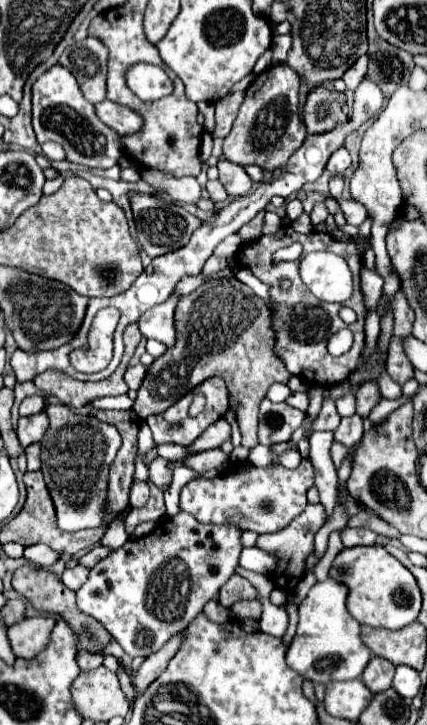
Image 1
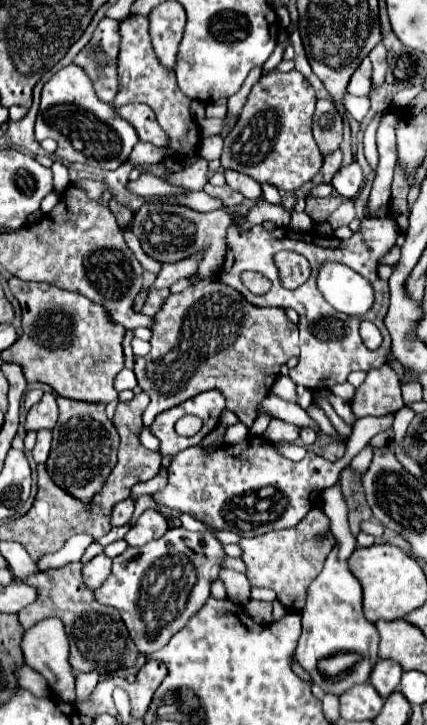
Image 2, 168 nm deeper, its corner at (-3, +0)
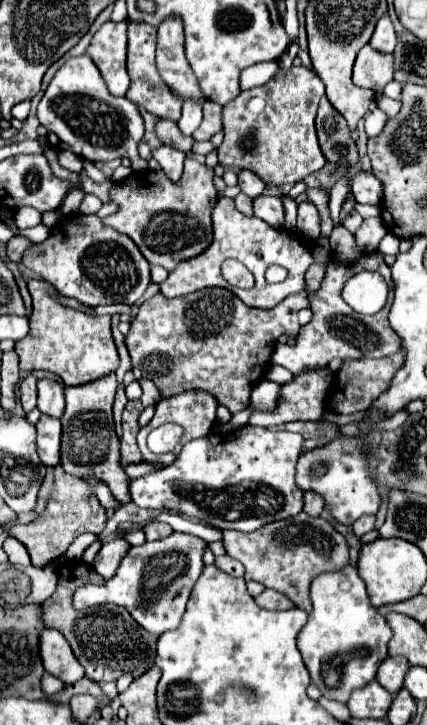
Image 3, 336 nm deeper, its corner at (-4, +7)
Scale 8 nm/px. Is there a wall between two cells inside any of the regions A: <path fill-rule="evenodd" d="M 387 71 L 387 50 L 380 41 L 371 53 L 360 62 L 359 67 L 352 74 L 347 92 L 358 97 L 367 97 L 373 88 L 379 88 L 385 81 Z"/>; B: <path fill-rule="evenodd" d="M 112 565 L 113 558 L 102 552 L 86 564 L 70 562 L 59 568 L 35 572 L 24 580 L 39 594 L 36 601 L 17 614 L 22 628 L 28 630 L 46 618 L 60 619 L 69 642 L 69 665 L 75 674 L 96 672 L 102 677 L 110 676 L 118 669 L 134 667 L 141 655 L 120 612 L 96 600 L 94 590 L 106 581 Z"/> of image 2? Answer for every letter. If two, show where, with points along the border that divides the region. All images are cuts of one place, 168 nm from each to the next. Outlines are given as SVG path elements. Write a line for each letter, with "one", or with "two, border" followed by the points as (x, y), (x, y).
A: two, border (367, 55), (372, 65), (371, 81), (373, 87)
B: two, border (83, 564), (81, 569), (82, 580), (93, 590)

